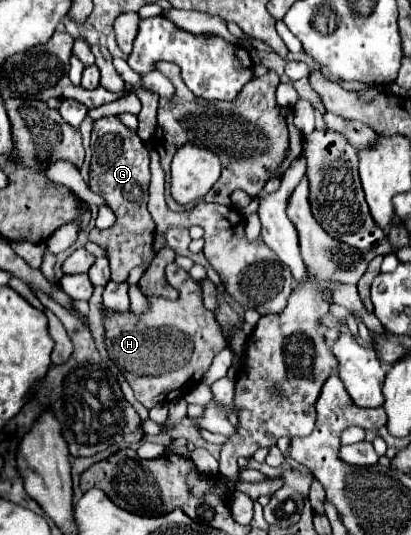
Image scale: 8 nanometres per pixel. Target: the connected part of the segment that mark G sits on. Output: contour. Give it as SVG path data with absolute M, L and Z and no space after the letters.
M106 116L94 122L92 128L92 164L90 190L106 198L116 214L116 224L108 230L90 230L90 240L108 252L112 280L128 280L128 272L140 264L152 262L154 250L154 222L146 210L146 188L150 182L150 154L140 136L128 130L116 116Z

